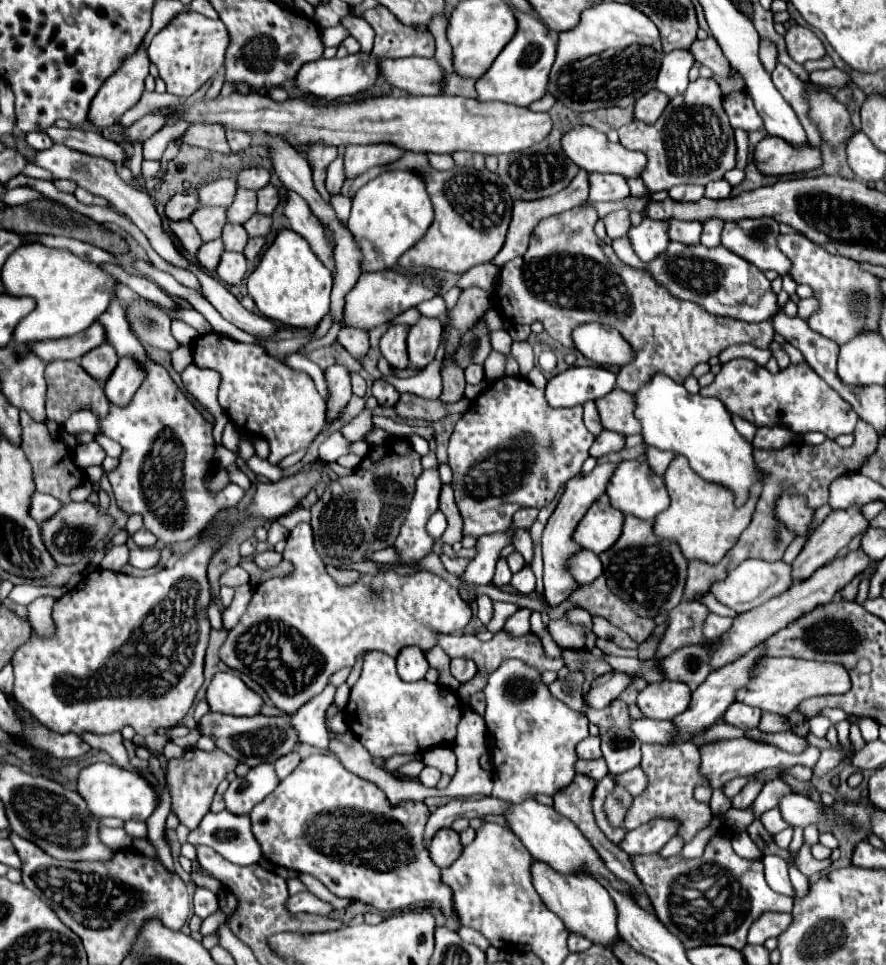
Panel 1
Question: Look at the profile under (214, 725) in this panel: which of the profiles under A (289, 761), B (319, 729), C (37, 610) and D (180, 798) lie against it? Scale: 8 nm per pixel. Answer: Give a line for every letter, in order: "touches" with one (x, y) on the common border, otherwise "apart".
A: touches (283, 755)
B: touches (296, 731)
C: apart
D: touches (229, 754)

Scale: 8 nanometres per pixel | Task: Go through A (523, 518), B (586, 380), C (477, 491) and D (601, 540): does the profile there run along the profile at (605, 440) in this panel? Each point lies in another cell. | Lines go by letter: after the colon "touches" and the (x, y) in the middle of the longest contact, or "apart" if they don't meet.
A: apart
B: apart
C: touches (590, 446)
D: apart

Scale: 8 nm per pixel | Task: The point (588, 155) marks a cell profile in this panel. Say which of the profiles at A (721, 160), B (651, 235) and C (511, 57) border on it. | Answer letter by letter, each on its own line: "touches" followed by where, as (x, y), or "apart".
A: touches (639, 152)
B: apart
C: apart

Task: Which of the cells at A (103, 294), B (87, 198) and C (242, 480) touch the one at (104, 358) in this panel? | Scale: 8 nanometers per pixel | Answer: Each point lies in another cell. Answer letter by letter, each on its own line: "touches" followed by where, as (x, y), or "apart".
A: apart
B: apart
C: apart

